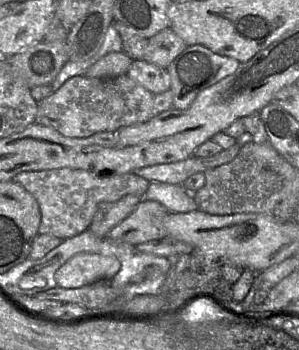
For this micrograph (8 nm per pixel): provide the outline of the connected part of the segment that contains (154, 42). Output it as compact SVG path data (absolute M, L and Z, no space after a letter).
M166 28L148 39L144 60L167 68L186 47L185 42L171 28Z

